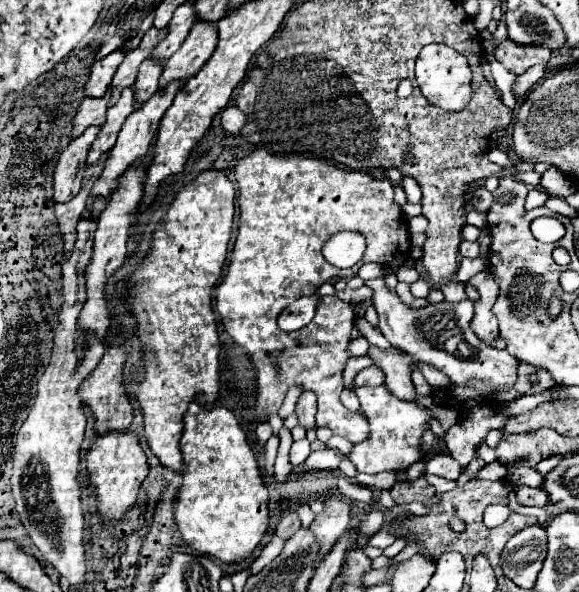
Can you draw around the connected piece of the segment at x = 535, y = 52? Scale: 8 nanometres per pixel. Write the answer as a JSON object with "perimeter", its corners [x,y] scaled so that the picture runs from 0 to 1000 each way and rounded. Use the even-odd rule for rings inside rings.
{"perimeter":[[[883,66],[869,69],[855,83],[855,100],[872,110],[876,120],[900,127],[921,110],[945,110],[952,96],[952,86],[934,83],[934,79],[900,79],[889,76]]]}

